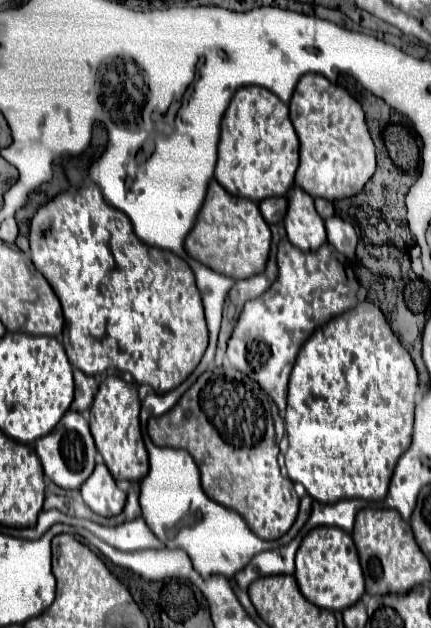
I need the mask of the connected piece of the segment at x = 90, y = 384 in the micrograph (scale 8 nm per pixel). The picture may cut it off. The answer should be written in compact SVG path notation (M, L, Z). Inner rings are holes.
M75 368L75 400L71 404L71 410L77 410L77 412L87 410L95 398L97 388L99 384L93 376L87 376Z

